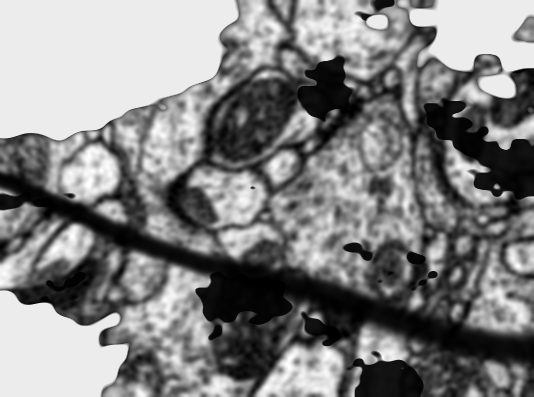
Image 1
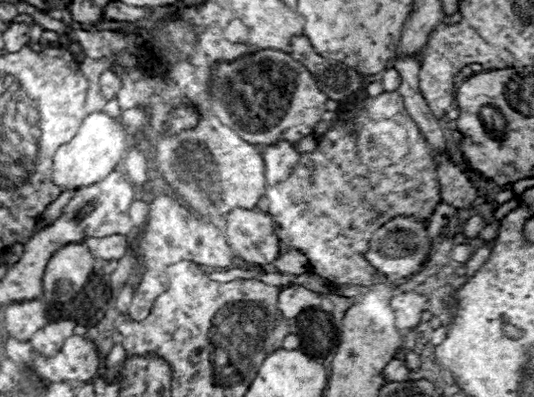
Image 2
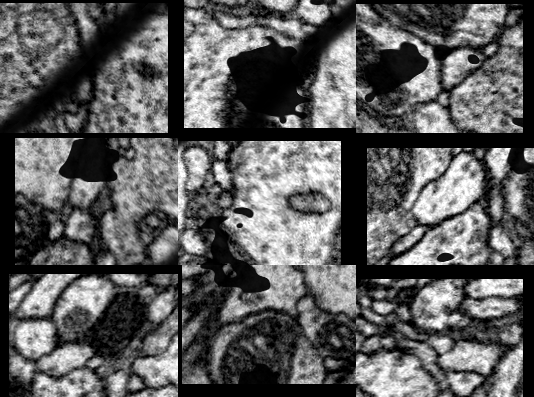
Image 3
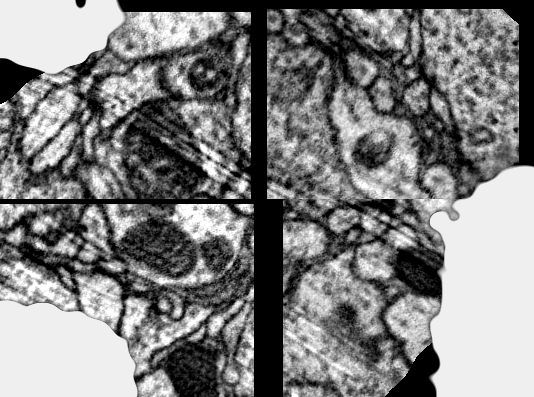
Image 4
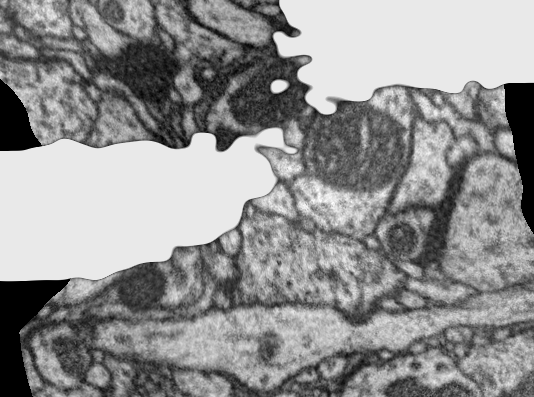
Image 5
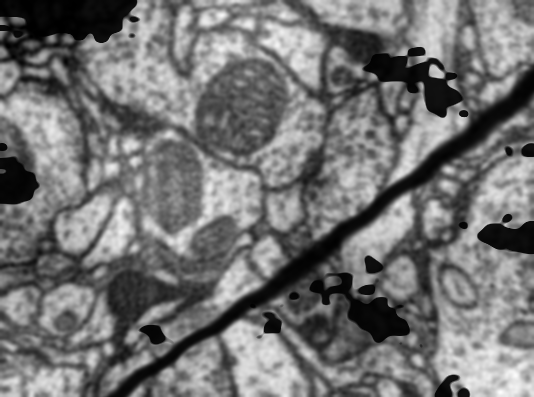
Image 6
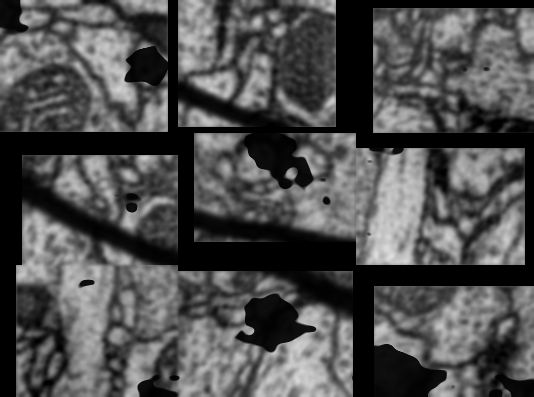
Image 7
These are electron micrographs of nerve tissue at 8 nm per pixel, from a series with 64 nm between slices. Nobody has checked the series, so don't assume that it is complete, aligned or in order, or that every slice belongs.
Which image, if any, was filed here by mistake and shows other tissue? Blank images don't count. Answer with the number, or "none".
none

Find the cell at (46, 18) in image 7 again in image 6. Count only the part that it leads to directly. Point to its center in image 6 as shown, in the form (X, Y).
(206, 20)

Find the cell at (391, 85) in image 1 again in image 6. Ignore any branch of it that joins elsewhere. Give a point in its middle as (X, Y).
(407, 98)

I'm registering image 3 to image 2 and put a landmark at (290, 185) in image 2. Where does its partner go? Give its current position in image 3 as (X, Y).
(473, 78)

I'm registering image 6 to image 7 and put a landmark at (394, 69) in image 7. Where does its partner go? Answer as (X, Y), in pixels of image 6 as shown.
(28, 43)

